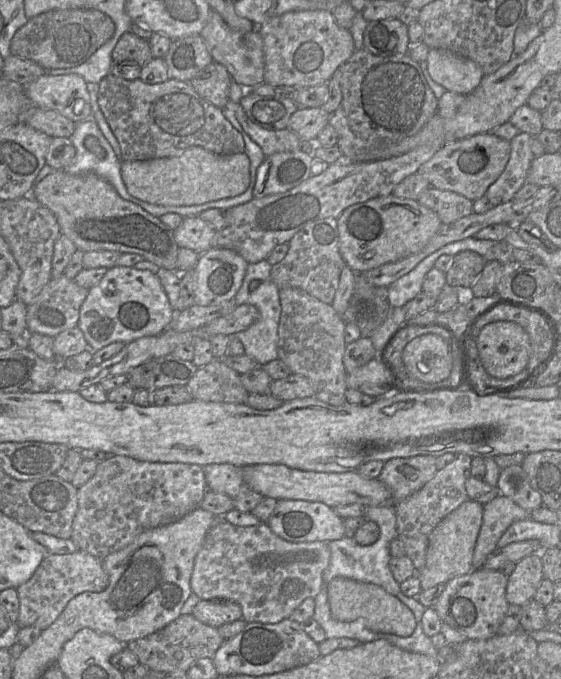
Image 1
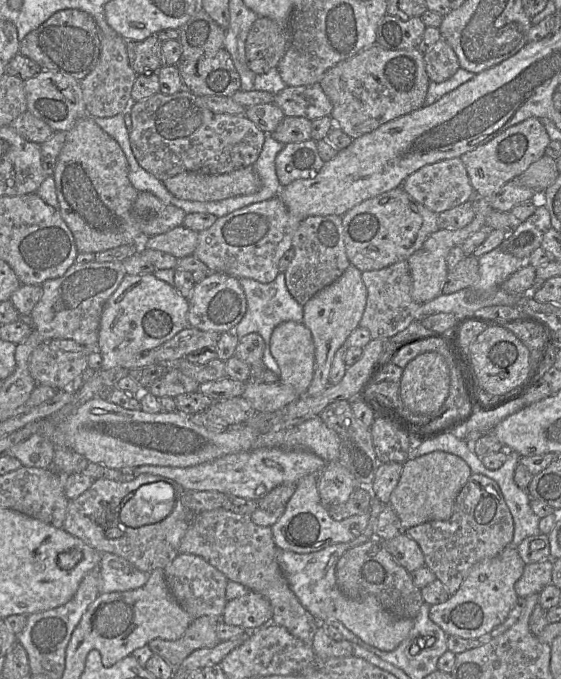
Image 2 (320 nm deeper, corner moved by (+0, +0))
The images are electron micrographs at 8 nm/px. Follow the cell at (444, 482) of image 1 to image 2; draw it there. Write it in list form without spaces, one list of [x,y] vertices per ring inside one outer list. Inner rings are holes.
[[[472,473],[458,493],[448,520],[425,522],[406,529],[406,534],[420,546],[425,566],[453,595],[474,565],[496,556],[511,544],[514,521],[499,485],[483,474]]]

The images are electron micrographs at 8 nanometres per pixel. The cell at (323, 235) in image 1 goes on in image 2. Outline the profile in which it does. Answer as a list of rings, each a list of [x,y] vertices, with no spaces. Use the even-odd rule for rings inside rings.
[[[315,215],[303,219],[292,241],[295,256],[284,272],[286,287],[304,306],[316,293],[336,281],[351,265],[345,251],[342,216]]]

